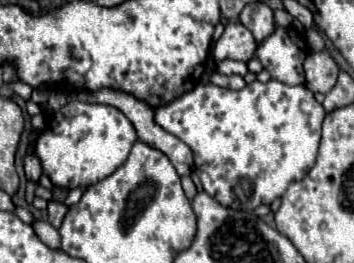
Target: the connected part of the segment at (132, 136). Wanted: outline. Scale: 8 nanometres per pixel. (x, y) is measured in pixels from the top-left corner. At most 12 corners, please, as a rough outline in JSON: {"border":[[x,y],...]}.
{"border":[[67,102],[35,156],[55,186],[111,176],[137,140],[115,106]]}

